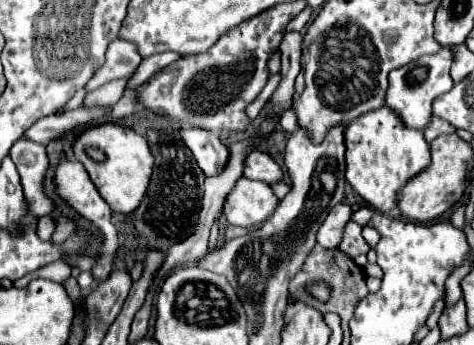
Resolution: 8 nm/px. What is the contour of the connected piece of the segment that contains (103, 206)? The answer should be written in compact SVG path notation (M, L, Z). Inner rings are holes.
M64 161L64 163L60 163L60 167L56 169L56 177L54 177L54 183L56 183L56 187L58 187L58 195L72 207L72 209L76 209L84 219L88 219L96 229L98 229L98 233L102 233L104 235L104 243L102 243L102 251L100 251L100 257L98 257L98 261L96 261L96 265L94 265L94 269L92 269L92 273L94 273L94 277L96 277L96 281L102 281L102 279L106 279L108 275L110 275L110 269L112 269L112 259L114 259L114 255L116 255L116 249L118 249L118 233L116 233L116 227L112 225L112 221L110 221L110 207L108 207L108 203L100 197L100 193L98 193L98 189L94 187L94 183L90 181L90 177L88 177L88 173L86 173L86 169L80 165L80 163L72 163L72 161Z

